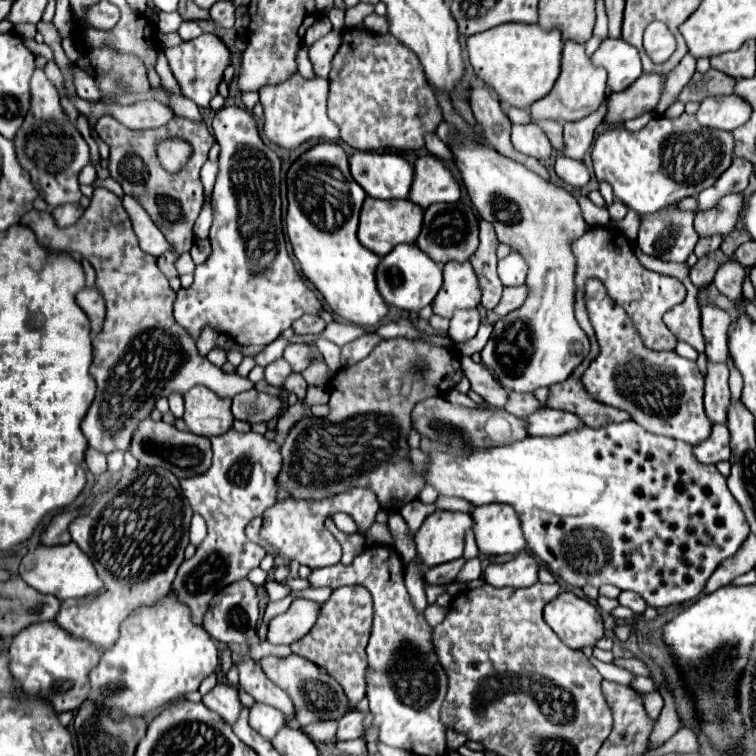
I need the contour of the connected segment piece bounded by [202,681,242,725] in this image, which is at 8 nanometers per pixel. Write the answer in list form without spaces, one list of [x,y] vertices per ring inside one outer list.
[[[220,681],[216,683],[204,697],[202,703],[210,709],[216,711],[218,715],[222,715],[230,725],[234,725],[234,721],[238,719],[238,713],[242,709],[242,703],[238,701],[238,691],[236,687]]]

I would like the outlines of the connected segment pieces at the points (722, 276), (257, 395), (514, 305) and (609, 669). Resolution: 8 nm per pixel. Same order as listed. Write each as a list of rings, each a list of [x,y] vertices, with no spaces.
[[[730,259],[726,261],[718,273],[714,275],[714,285],[720,293],[724,293],[726,297],[730,299],[736,299],[740,293],[742,293],[742,283],[744,283],[744,277],[746,277],[746,267],[740,265],[738,261]]]
[[[252,389],[252,391],[234,395],[232,413],[236,419],[258,423],[258,421],[270,421],[274,415],[278,415],[280,405],[282,405],[282,399]]]
[[[522,285],[522,287],[504,287],[502,299],[500,299],[500,303],[494,307],[494,313],[496,313],[498,317],[504,317],[504,315],[508,315],[512,309],[518,309],[518,307],[524,303],[524,293],[526,293],[524,285]]]
[[[592,657],[590,661],[596,665],[598,673],[600,673],[604,679],[618,681],[618,683],[624,683],[624,685],[630,685],[630,681],[634,679],[634,675],[632,675],[630,671],[626,671],[626,669],[622,669],[622,667],[618,667],[618,665],[614,665],[614,663],[602,663],[602,661],[594,659],[594,657]]]

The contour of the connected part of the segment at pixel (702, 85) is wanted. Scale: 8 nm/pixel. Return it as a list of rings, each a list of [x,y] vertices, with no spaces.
[[[710,69],[706,73],[694,73],[694,77],[684,87],[678,99],[682,103],[688,103],[688,101],[702,101],[714,95],[728,95],[728,93],[734,93],[734,85],[736,85],[734,77],[728,77],[726,73]]]

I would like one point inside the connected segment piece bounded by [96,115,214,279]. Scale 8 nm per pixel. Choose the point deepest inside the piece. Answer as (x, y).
(133, 164)

